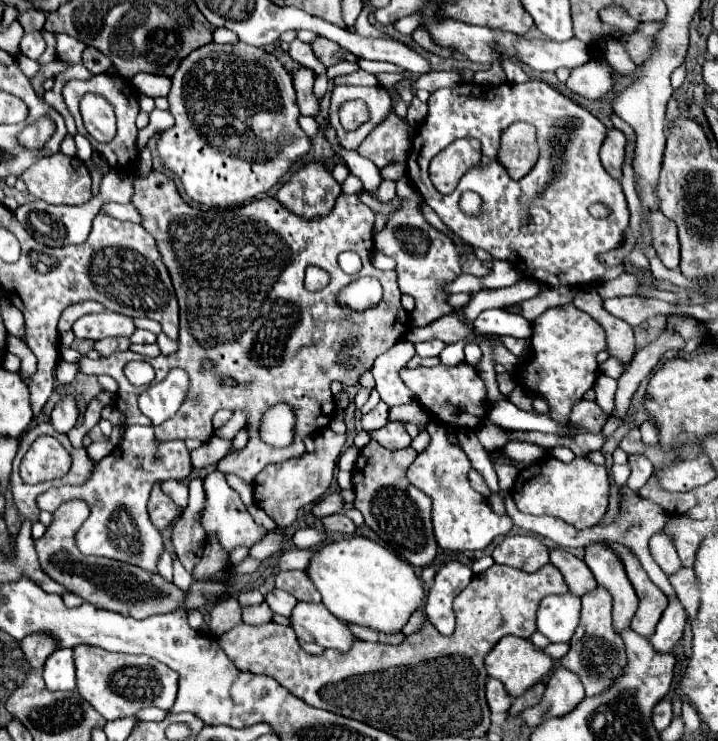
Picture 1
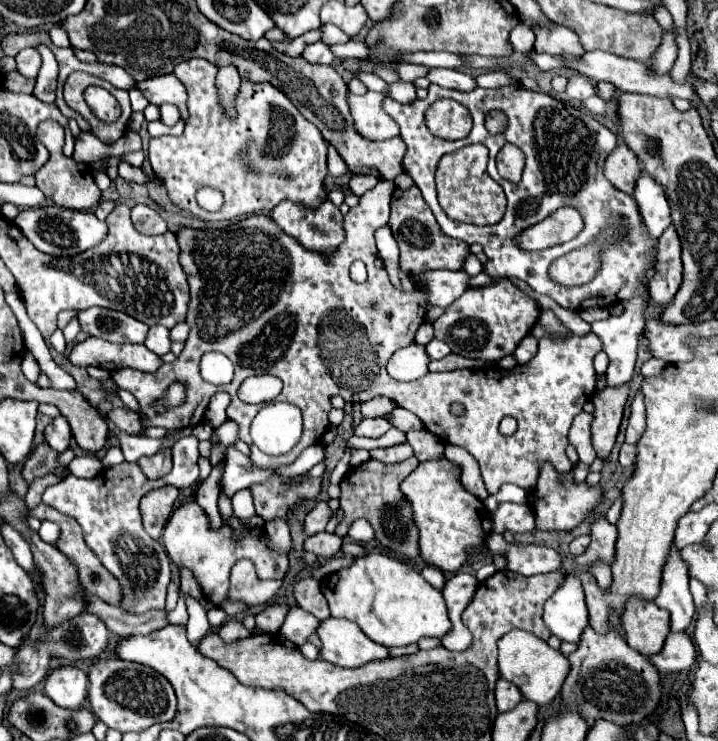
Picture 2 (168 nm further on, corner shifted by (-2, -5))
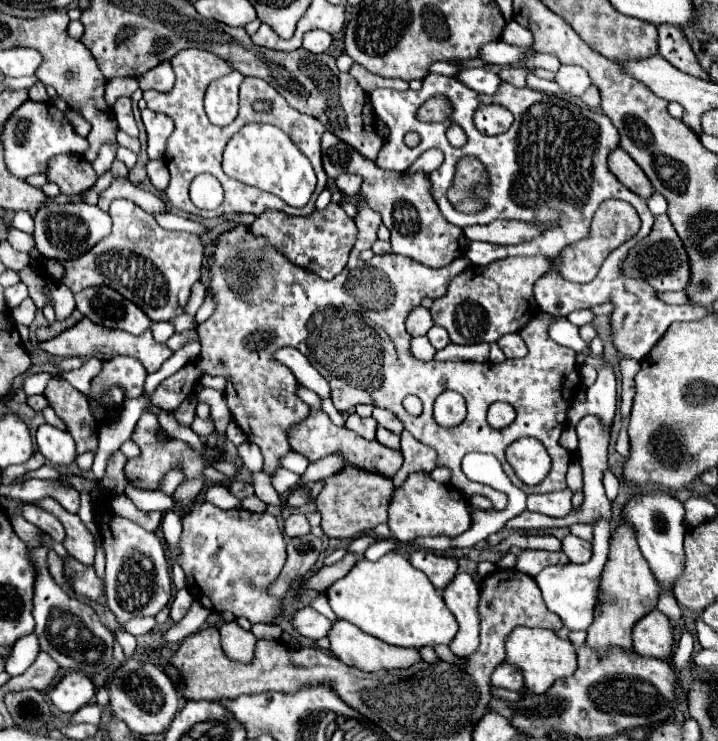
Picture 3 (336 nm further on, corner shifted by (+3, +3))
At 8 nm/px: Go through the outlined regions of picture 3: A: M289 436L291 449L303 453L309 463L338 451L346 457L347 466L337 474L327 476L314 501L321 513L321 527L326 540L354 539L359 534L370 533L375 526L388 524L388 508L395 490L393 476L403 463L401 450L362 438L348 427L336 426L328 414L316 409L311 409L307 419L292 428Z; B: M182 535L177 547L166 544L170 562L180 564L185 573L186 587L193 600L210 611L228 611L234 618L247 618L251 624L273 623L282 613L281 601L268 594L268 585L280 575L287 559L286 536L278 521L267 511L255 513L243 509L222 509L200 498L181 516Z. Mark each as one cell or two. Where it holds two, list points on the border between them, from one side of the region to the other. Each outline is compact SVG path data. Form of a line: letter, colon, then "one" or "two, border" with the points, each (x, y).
A: two, border (347, 465), (358, 465), (371, 471), (377, 471), (392, 479)
B: one

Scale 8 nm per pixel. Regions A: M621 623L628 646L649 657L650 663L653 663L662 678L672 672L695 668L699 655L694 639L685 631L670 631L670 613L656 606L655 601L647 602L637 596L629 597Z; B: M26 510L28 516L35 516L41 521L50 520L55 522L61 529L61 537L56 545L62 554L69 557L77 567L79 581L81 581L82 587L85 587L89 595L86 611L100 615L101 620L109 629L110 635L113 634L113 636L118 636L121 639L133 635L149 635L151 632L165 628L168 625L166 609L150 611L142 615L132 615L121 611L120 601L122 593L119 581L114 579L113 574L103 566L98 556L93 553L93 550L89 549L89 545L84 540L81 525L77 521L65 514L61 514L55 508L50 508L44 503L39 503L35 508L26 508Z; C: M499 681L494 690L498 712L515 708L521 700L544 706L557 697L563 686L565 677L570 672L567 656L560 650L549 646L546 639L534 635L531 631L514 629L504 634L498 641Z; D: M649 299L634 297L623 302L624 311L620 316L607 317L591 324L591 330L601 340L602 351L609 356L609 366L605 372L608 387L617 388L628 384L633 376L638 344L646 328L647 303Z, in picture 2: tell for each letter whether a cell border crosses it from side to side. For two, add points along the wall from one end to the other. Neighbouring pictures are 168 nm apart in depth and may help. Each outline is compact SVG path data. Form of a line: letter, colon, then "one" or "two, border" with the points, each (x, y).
A: two, border (670, 631), (664, 639), (661, 649), (648, 656)
B: two, border (89, 596), (91, 594), (96, 595), (100, 599), (119, 607)
C: two, border (500, 677), (511, 682), (524, 699)
D: one

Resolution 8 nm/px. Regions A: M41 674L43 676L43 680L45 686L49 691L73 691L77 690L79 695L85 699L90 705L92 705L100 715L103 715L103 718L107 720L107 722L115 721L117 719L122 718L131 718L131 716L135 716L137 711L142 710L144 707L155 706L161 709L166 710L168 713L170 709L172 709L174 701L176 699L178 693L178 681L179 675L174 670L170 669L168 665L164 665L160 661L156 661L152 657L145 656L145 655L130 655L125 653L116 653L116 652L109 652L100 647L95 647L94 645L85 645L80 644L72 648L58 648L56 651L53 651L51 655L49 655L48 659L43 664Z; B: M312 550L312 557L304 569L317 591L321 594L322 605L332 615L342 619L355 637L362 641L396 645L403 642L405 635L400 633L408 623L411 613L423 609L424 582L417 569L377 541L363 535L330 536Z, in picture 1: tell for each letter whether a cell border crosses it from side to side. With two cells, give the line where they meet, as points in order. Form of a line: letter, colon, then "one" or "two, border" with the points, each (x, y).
A: two, border (72, 648), (71, 655), (75, 669), (76, 689)
B: two, border (344, 622), (360, 623), (385, 633), (399, 632)

